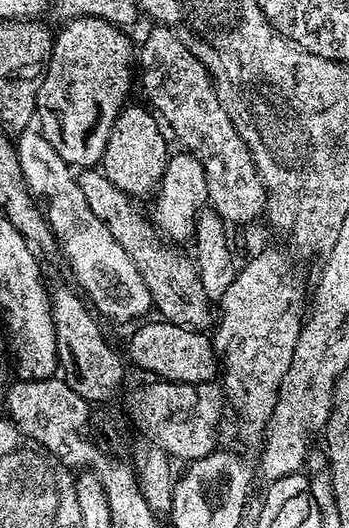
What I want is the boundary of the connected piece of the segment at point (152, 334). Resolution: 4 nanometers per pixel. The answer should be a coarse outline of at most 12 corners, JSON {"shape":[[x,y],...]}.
{"shape":[[145,320],[128,361],[166,382],[212,383],[208,333]]}

